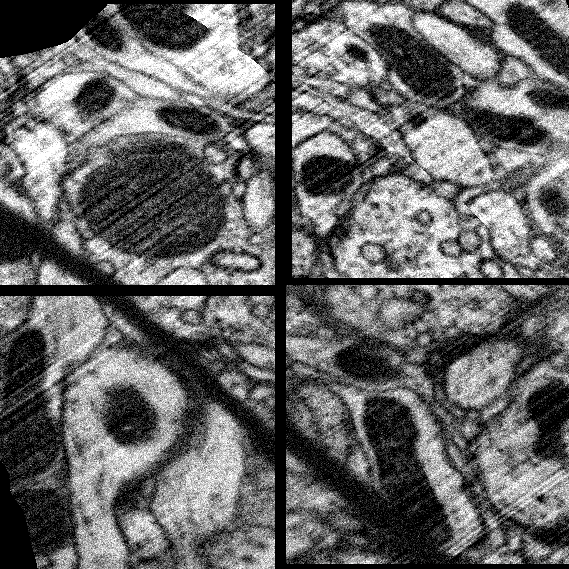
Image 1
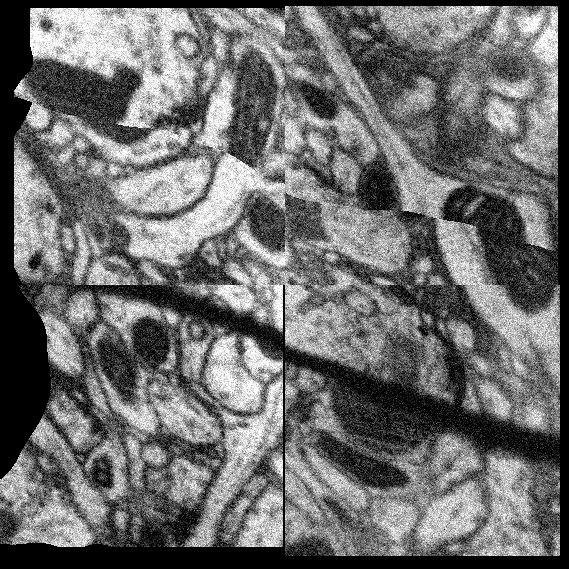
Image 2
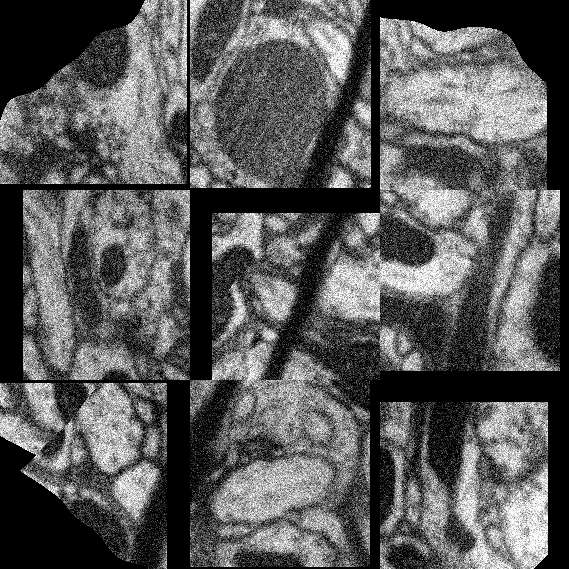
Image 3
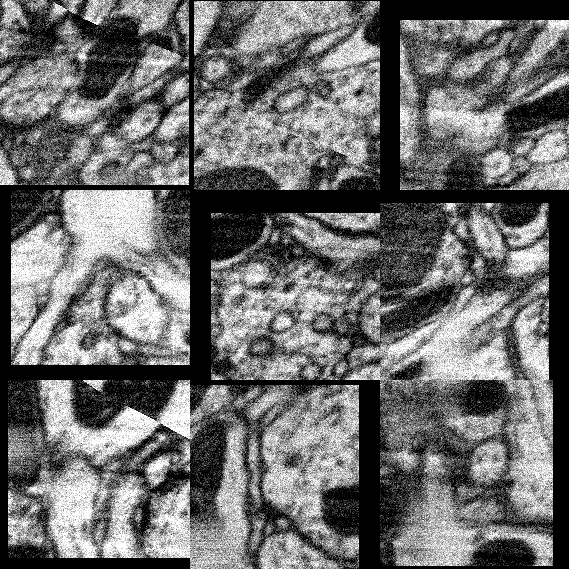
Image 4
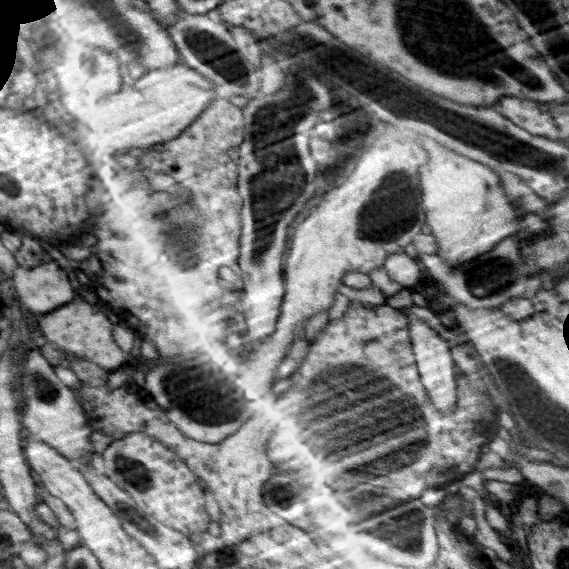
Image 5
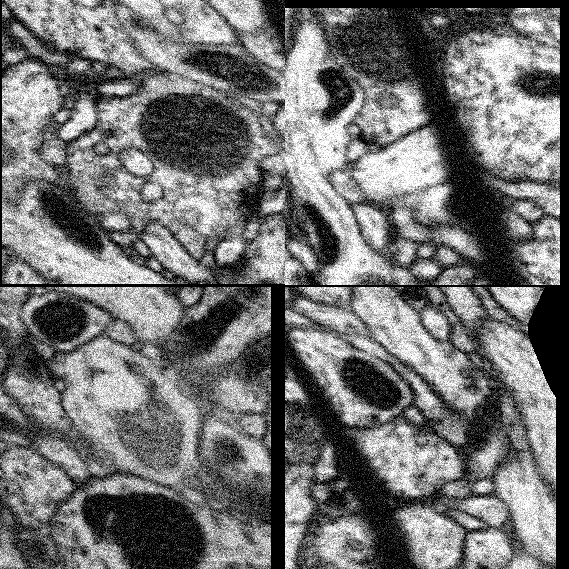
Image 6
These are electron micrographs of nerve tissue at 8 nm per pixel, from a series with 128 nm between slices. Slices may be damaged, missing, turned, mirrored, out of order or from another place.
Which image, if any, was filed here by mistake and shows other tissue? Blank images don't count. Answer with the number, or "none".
none

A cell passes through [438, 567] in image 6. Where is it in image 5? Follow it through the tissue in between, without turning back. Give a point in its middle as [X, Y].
[80, 329]

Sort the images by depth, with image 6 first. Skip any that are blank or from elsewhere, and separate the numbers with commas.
6, 5, 3, 1, 4, 2

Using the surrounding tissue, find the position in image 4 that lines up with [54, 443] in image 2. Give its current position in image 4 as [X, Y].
[164, 139]

